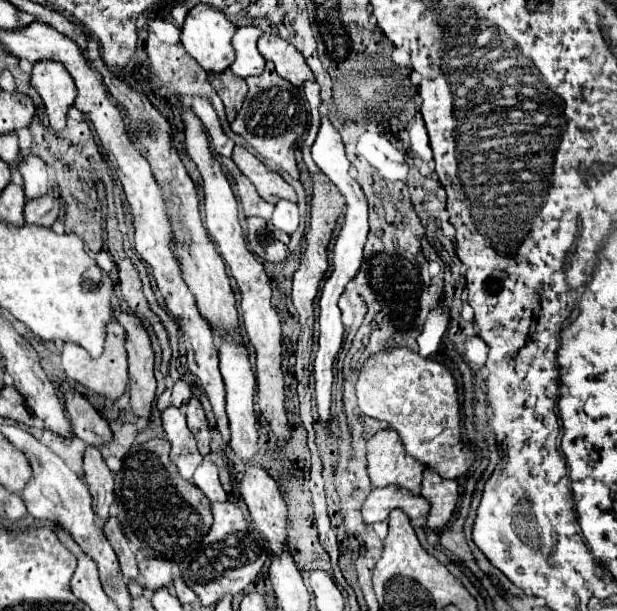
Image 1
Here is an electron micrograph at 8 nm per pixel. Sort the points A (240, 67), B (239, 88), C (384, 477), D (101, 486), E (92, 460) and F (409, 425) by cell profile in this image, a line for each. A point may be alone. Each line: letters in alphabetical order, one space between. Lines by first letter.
A
B
C
D E
F

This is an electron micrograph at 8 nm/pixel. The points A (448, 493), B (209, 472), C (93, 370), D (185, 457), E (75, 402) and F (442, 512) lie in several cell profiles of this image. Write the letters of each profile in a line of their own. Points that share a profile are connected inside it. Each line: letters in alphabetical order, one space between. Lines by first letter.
A F
B
C
D
E

